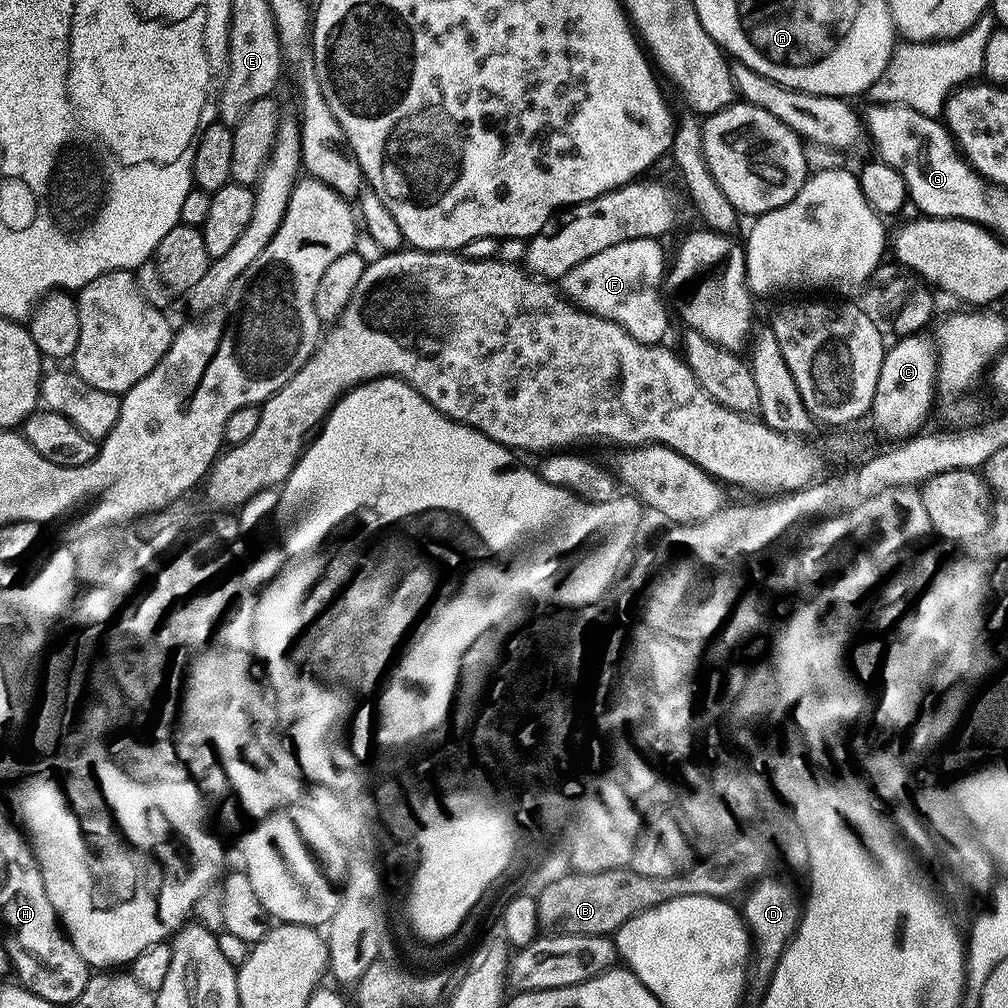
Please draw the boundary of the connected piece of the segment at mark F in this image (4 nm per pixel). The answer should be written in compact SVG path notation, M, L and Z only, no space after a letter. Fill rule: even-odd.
M638 238L606 246L562 277L568 298L588 312L618 322L635 340L658 344L668 332L668 304L664 301L664 248L659 239Z

